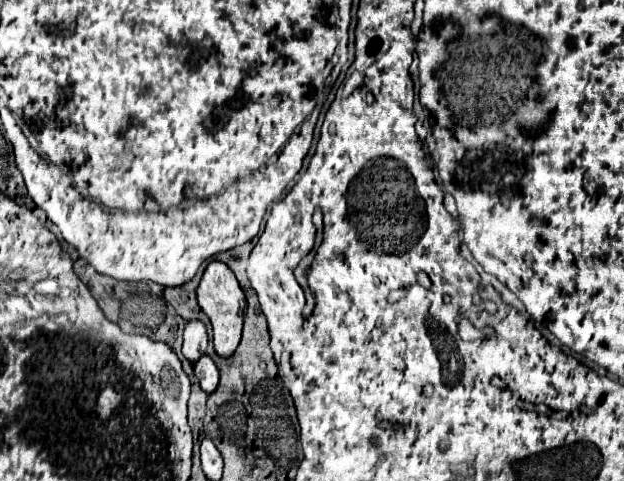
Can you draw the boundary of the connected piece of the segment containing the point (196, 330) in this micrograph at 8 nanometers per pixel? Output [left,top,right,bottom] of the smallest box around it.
[183,320,207,364]

